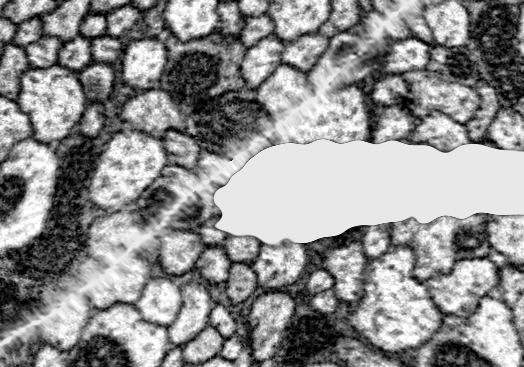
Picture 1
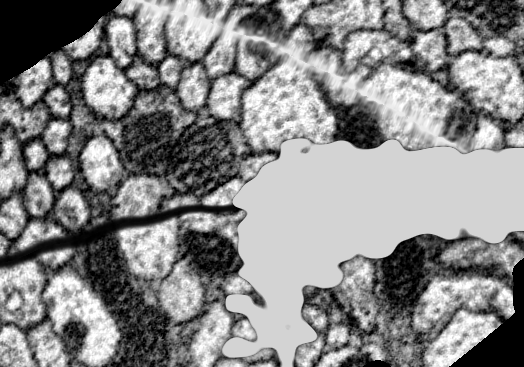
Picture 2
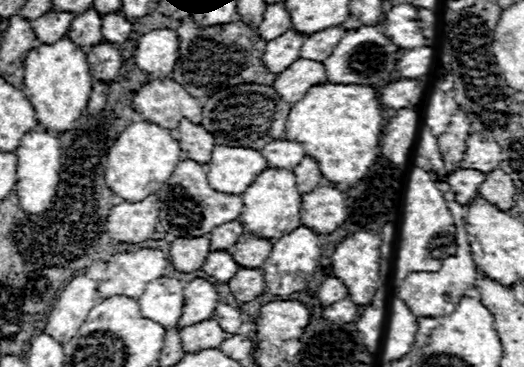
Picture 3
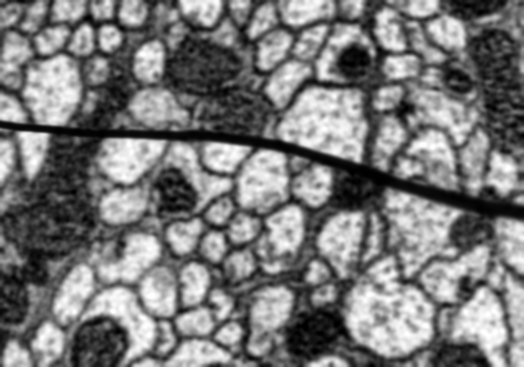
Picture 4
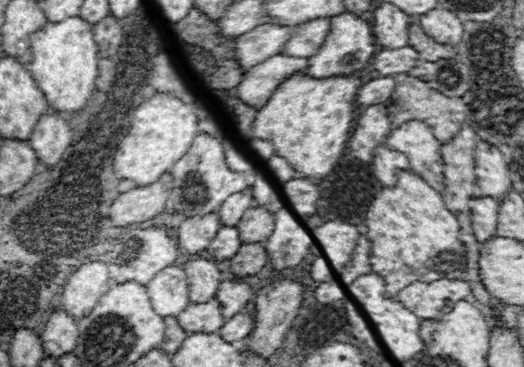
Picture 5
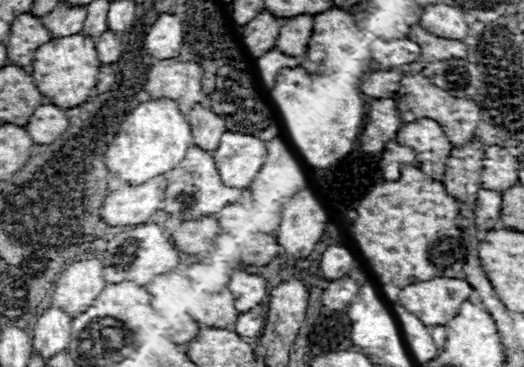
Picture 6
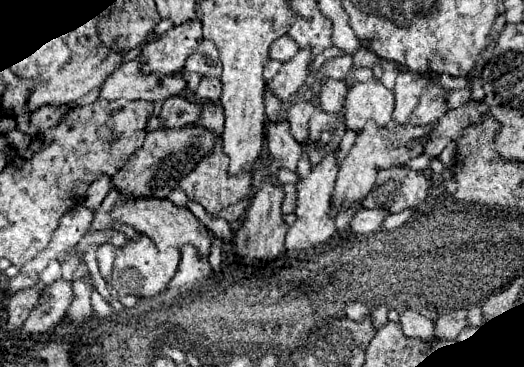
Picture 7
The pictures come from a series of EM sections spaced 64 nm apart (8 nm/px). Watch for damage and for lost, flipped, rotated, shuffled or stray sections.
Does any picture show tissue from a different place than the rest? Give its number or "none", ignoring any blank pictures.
7

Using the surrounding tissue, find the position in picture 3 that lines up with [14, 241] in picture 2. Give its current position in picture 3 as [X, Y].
[38, 53]

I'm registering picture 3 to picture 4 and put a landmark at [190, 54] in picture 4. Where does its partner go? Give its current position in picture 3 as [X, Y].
[202, 42]

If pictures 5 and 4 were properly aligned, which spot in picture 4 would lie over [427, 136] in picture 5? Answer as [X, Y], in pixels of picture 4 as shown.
[444, 145]

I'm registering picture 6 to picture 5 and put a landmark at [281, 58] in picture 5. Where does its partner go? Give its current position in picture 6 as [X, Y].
[274, 58]

